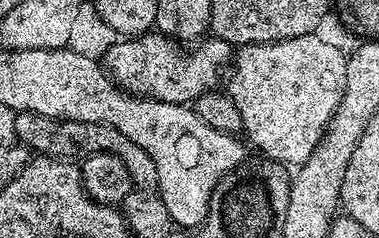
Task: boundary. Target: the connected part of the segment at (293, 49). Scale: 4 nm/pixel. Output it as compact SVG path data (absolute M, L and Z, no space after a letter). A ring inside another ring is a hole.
M318 34L302 35L301 37L293 37L285 41L277 41L276 43L248 43L240 46L233 55L233 66L229 71L229 78L225 83L225 93L233 101L233 105L237 105L237 110L241 113L241 121L243 122L243 135L249 140L250 146L256 147L266 158L273 159L277 163L284 165L298 165L304 163L308 157L317 149L317 145L323 140L323 132L327 130L327 123L333 117L333 113L337 109L337 105L341 105L341 97L345 93L345 73L347 72L347 55L339 52L333 44L327 39L319 39Z

